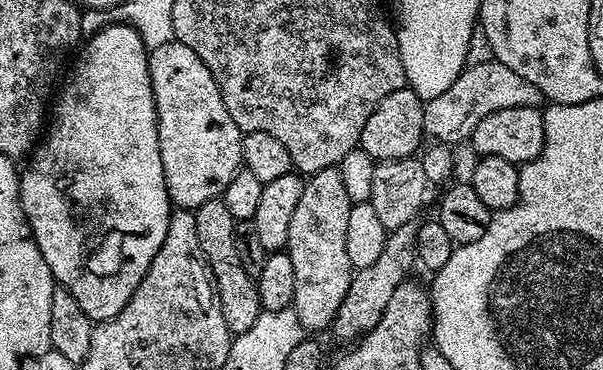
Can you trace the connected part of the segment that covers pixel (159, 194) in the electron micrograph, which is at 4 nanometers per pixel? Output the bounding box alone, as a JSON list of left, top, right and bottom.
[18,22,172,322]

